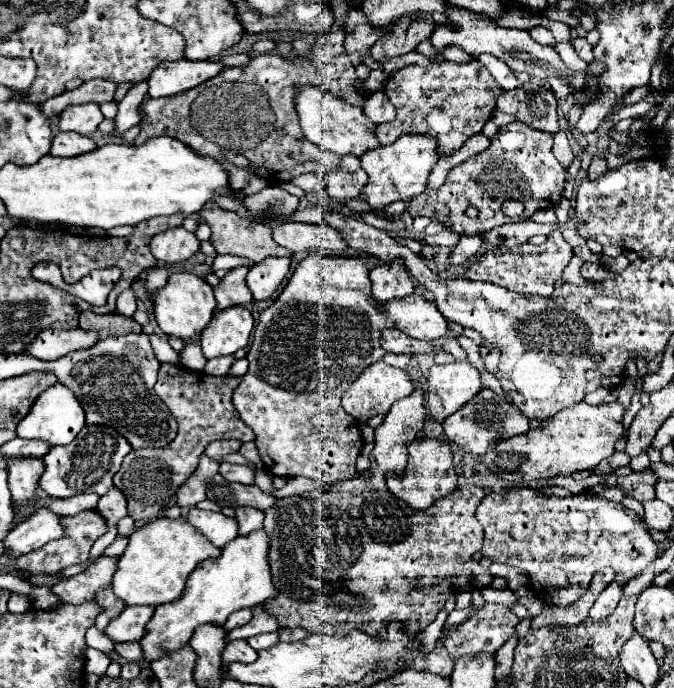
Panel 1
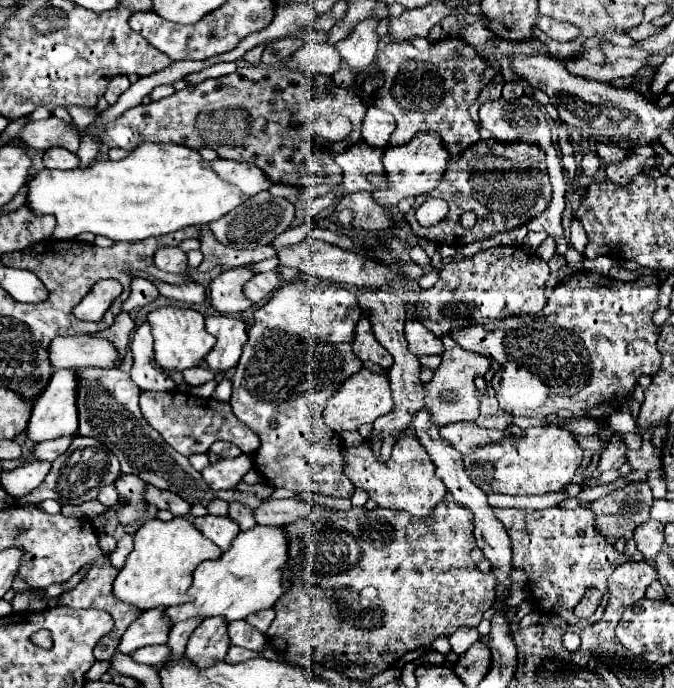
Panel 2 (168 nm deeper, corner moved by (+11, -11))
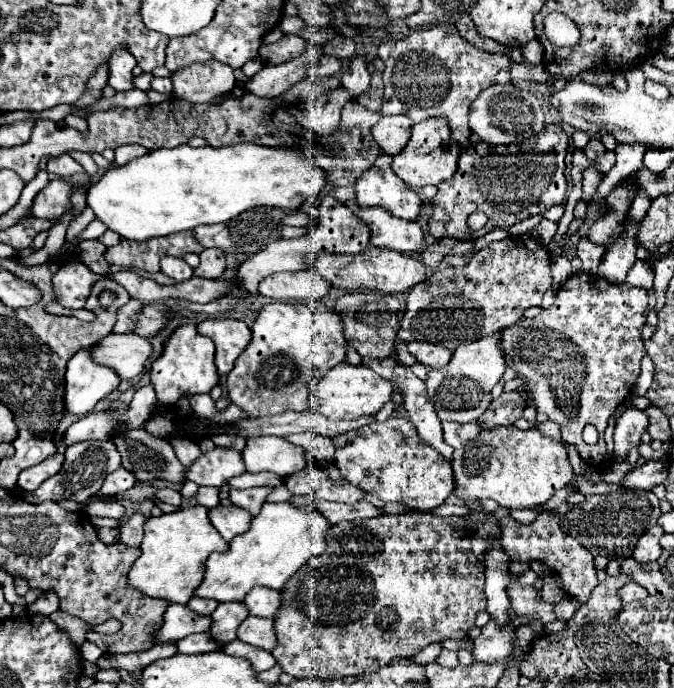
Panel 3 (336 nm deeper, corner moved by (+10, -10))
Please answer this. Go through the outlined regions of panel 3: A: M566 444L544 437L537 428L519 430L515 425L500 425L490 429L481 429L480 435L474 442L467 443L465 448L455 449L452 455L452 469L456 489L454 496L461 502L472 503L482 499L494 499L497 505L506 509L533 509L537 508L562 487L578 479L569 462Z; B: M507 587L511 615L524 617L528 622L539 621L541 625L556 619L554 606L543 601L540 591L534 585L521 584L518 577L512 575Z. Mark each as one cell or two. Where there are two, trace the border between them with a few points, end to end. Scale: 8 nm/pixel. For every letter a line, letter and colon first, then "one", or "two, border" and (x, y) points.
A: one
B: one

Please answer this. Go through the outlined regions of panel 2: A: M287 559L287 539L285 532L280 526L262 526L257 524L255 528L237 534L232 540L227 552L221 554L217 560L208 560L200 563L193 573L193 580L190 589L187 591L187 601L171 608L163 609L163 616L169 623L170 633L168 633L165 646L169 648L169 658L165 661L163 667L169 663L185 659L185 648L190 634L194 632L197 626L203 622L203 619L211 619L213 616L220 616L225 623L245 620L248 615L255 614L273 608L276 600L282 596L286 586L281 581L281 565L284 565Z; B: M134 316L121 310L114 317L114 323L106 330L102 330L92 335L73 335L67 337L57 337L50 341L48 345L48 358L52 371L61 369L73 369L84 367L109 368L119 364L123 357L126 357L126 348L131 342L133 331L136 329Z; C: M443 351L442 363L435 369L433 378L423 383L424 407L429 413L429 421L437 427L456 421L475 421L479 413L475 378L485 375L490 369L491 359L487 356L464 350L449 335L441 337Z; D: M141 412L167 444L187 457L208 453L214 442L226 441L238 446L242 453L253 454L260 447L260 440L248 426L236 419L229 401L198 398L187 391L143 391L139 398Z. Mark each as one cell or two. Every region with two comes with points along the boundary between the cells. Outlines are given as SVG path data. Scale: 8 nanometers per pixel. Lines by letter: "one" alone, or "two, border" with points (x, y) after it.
A: two, border (202, 619), (185, 619), (171, 627)
B: two, border (90, 335), (107, 339), (115, 347), (115, 351), (122, 357)
C: one
D: one

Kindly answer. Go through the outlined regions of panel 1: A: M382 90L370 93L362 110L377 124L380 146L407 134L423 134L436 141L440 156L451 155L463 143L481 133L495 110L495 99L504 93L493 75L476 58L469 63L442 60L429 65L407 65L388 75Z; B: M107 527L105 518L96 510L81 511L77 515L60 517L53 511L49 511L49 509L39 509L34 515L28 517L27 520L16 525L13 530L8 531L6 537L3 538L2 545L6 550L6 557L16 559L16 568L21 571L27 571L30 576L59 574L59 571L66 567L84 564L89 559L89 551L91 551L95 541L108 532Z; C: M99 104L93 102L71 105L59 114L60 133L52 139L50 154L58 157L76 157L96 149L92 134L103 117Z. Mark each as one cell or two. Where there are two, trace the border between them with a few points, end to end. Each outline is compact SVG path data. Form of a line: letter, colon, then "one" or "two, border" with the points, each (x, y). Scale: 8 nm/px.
A: two, border (383, 90), (395, 108), (395, 118), (390, 122), (383, 122), (377, 125)
B: two, border (61, 517), (63, 534), (60, 537), (16, 559)
C: two, border (60, 132), (74, 131), (91, 136)

